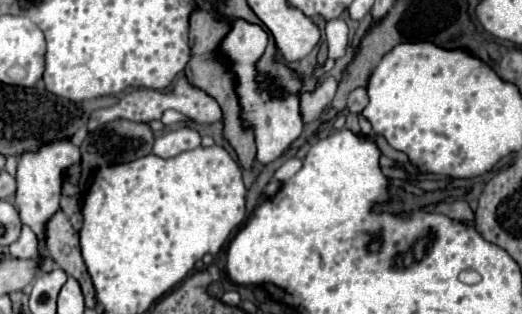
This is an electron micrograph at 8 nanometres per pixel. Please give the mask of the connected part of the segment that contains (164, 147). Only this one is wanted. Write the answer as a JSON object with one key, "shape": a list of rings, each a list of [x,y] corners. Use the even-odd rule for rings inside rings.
{"shape":[[[185,126],[185,128],[179,128],[179,130],[171,130],[171,132],[165,132],[163,136],[159,136],[155,140],[155,146],[153,146],[153,154],[159,156],[159,158],[173,158],[185,150],[193,150],[201,144],[201,136],[197,130]]]}

